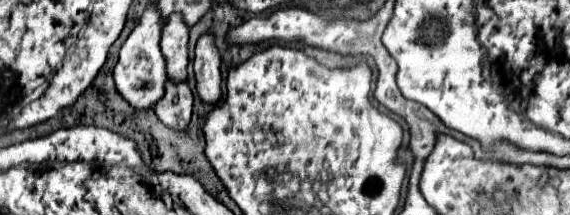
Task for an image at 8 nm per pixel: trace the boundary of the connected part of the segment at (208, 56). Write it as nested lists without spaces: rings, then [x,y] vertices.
[[[205,33],[195,49],[195,79],[197,79],[197,93],[201,101],[215,105],[221,99],[221,59],[213,45],[213,37]]]

